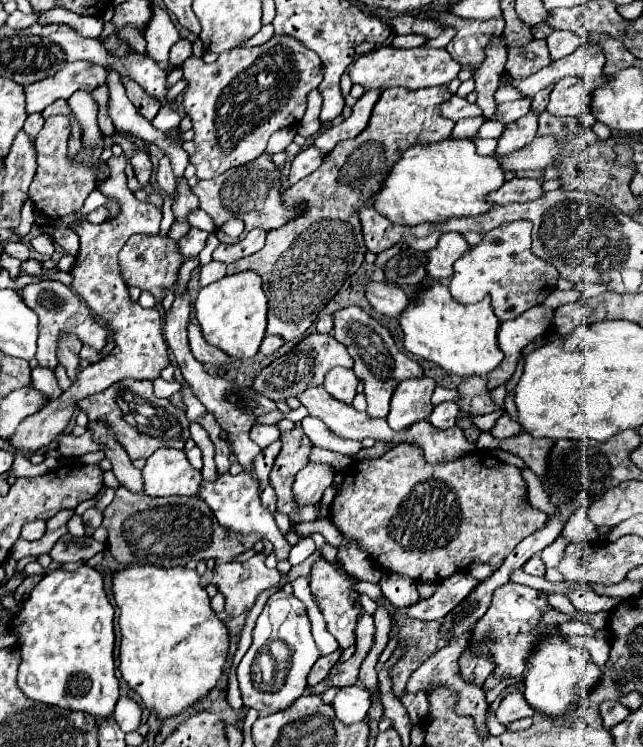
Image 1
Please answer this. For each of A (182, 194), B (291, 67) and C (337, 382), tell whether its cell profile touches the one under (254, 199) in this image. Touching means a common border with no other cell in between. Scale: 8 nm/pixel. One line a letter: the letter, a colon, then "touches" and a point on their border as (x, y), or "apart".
A: touches (196, 197)
B: touches (233, 167)
C: apart

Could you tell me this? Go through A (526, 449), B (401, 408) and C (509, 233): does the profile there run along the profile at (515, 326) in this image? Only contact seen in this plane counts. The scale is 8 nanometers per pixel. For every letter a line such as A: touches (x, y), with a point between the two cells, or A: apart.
A: apart
B: apart
C: touches (521, 313)

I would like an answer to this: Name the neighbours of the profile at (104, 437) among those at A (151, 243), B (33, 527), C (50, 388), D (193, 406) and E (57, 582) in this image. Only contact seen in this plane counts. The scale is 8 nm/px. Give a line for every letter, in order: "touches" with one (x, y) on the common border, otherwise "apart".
A: apart
B: apart
C: apart
D: apart
E: apart

